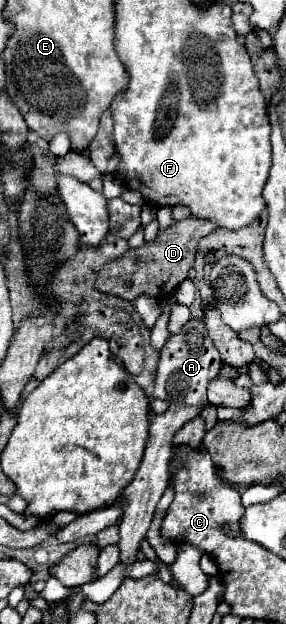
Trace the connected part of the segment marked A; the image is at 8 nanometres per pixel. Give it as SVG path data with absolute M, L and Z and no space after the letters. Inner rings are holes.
M190 319L180 335L172 335L164 349L160 351L160 361L158 361L158 371L156 371L156 381L154 381L154 399L164 399L168 401L168 411L164 411L158 417L152 417L150 423L150 437L146 441L146 451L144 459L140 463L140 469L134 475L134 481L122 491L122 499L116 503L122 507L124 517L120 521L120 563L132 565L136 561L138 545L142 539L146 539L146 531L152 523L154 509L168 485L168 463L172 459L172 435L188 421L196 419L200 411L208 405L206 399L206 385L210 379L214 379L220 373L222 359L218 349L208 337L208 331L200 321Z

